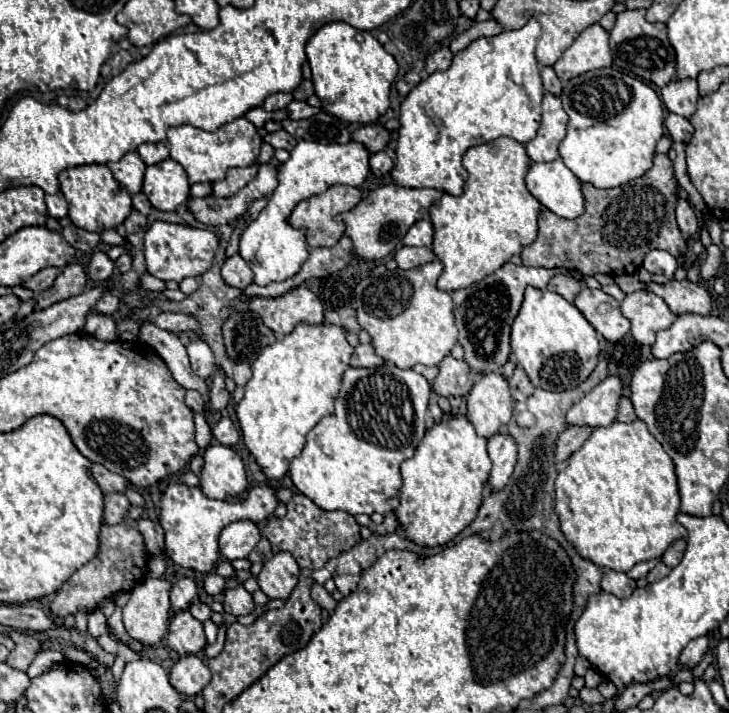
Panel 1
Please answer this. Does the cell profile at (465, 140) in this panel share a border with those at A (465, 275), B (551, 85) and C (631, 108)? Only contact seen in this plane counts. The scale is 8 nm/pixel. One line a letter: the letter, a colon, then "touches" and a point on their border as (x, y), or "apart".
A: touches (473, 147)
B: touches (541, 80)
C: apart

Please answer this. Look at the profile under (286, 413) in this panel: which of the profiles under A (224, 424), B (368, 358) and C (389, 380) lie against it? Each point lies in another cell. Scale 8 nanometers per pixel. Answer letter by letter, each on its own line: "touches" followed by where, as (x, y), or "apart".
A: touches (237, 427)
B: touches (351, 357)
C: touches (318, 422)

